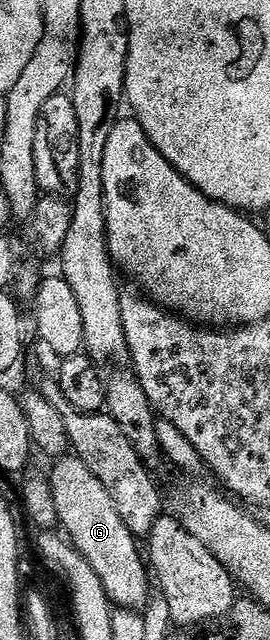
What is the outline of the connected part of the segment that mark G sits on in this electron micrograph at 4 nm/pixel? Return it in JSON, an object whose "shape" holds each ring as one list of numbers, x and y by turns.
{"shape":[[65,457,55,460,56,467,50,474,56,517,63,534,67,536,73,547,90,561,90,569,98,573,98,581,102,581,102,589,106,589,108,598,120,609,140,609,145,606,150,596,150,567,142,554,137,536,126,529,122,517,118,517,118,509,114,509,114,500,102,481,86,469,81,459]]}

